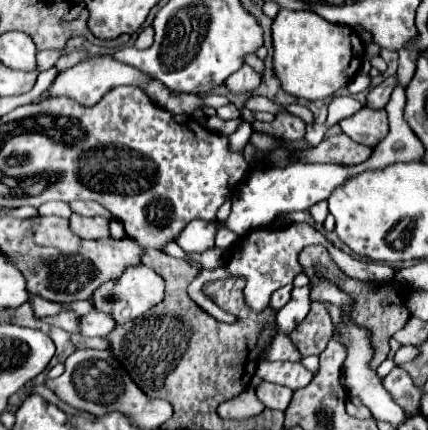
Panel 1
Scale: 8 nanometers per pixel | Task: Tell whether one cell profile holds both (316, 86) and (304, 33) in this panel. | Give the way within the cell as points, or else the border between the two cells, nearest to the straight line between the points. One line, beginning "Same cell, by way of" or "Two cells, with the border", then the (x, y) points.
Same cell, by way of (323, 77), (323, 44)

